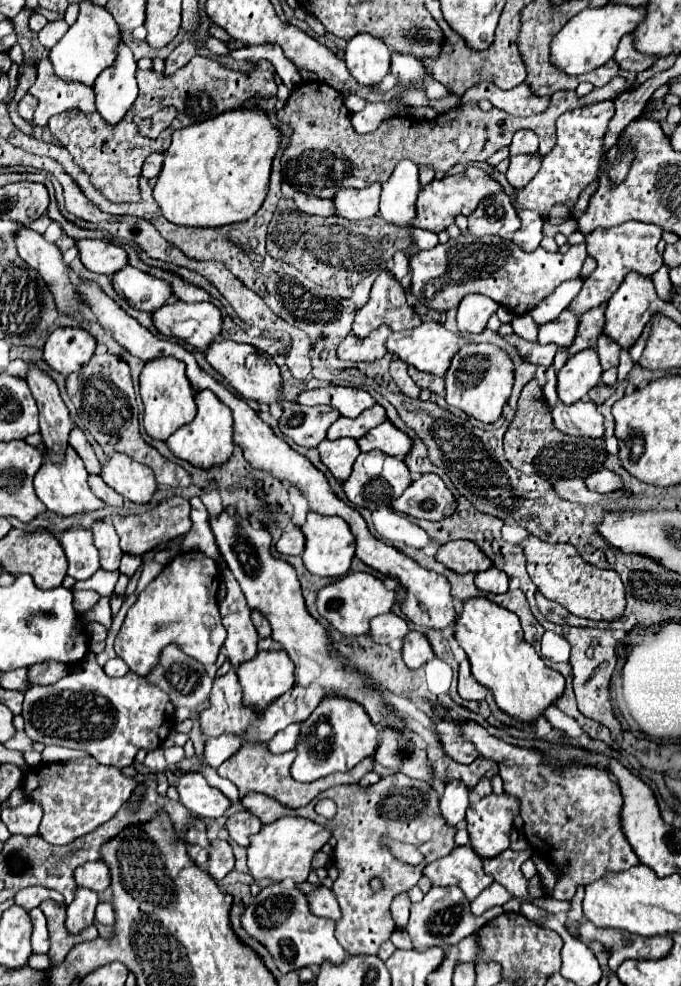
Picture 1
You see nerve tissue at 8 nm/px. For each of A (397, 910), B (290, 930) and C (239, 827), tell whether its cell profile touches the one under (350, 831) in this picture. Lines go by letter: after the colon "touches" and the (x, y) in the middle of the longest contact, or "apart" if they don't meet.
A: touches (390, 908)
B: touches (338, 940)
C: touches (254, 813)

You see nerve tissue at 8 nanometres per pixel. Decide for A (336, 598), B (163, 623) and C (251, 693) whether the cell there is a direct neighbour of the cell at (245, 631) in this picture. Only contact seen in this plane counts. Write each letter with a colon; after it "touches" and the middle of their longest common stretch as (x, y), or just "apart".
A: apart
B: touches (222, 625)
C: touches (247, 659)

